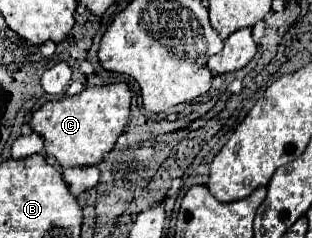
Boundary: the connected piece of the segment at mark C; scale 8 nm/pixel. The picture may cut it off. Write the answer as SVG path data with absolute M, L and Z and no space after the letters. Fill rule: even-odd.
M113 83L103 87L87 87L73 97L45 103L31 117L31 129L45 139L45 153L53 157L61 167L97 165L107 151L117 143L117 137L129 123L131 91L125 83Z

